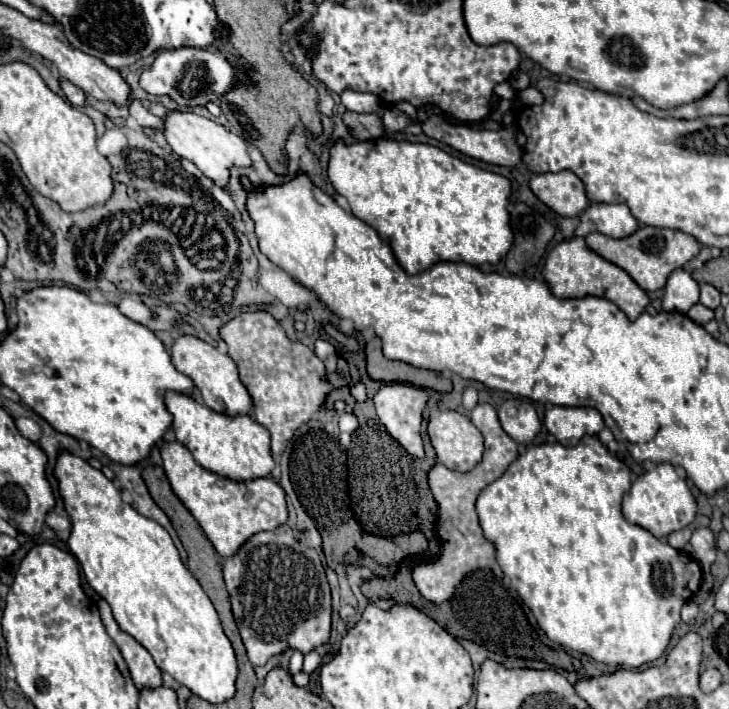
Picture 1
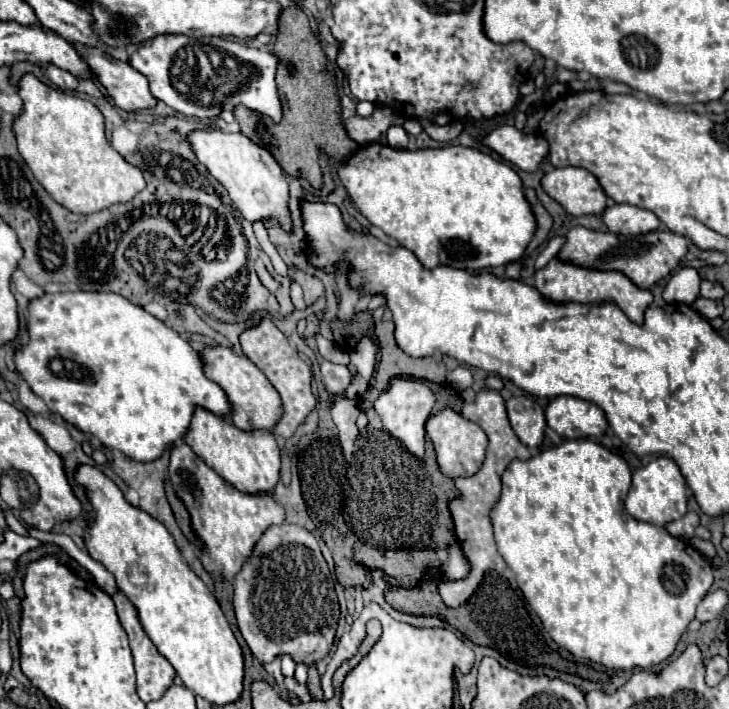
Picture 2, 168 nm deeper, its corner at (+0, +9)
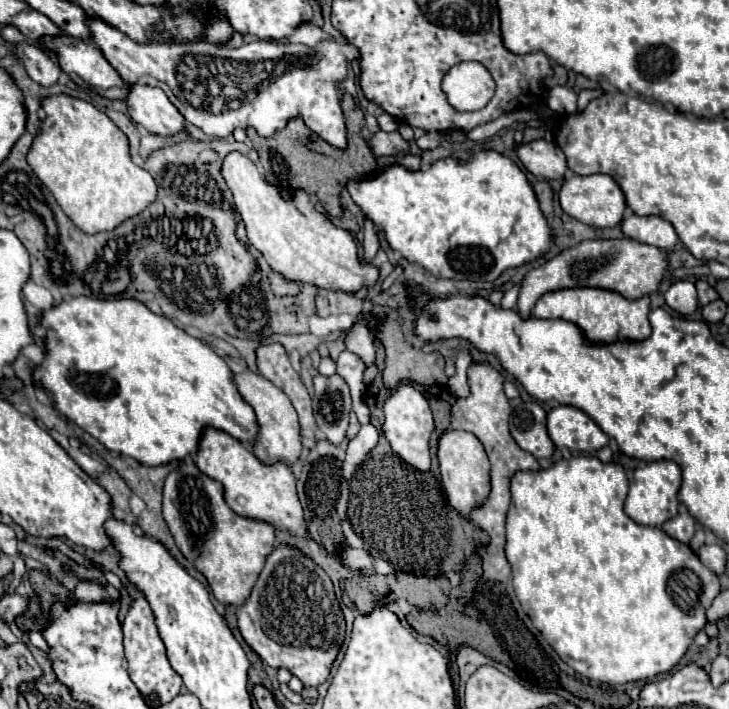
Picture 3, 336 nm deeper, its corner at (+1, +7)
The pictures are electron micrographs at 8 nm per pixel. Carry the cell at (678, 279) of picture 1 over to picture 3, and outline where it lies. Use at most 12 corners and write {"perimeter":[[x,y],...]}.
{"perimeter":[[674,282],[666,304],[680,316],[698,308],[696,286]]}

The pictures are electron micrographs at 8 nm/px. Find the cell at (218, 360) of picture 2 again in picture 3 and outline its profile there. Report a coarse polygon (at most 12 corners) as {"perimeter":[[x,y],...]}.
{"perimeter":[[260,374],[234,376],[254,408],[262,464],[292,466],[302,454],[290,398]]}

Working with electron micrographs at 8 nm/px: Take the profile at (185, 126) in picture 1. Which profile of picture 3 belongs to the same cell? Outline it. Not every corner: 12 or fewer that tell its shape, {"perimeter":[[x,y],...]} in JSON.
{"perimeter":[[238,152],[222,176],[248,240],[286,280],[378,282],[306,192],[284,200]]}

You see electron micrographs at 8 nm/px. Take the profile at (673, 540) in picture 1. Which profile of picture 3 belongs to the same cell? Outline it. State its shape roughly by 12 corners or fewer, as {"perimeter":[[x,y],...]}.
{"perimeter":[[684,510],[666,520],[662,530],[668,536],[690,542],[696,524]]}

